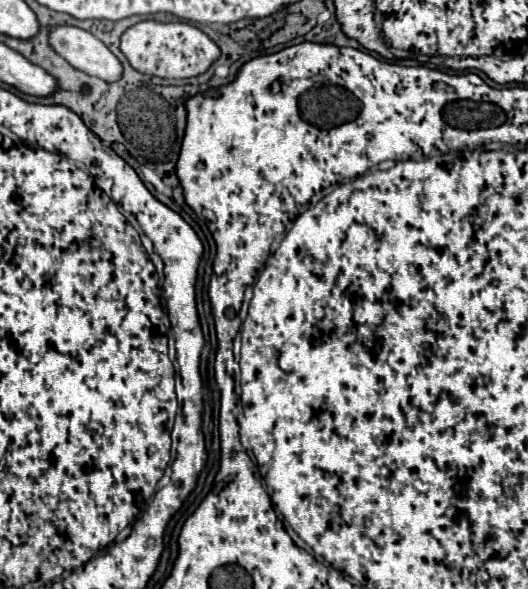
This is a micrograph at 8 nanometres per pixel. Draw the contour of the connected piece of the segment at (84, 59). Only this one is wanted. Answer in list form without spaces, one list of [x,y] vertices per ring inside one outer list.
[[[66,24],[50,26],[48,42],[54,52],[90,76],[98,76],[106,82],[114,82],[122,76],[118,58],[96,36],[82,28]]]

